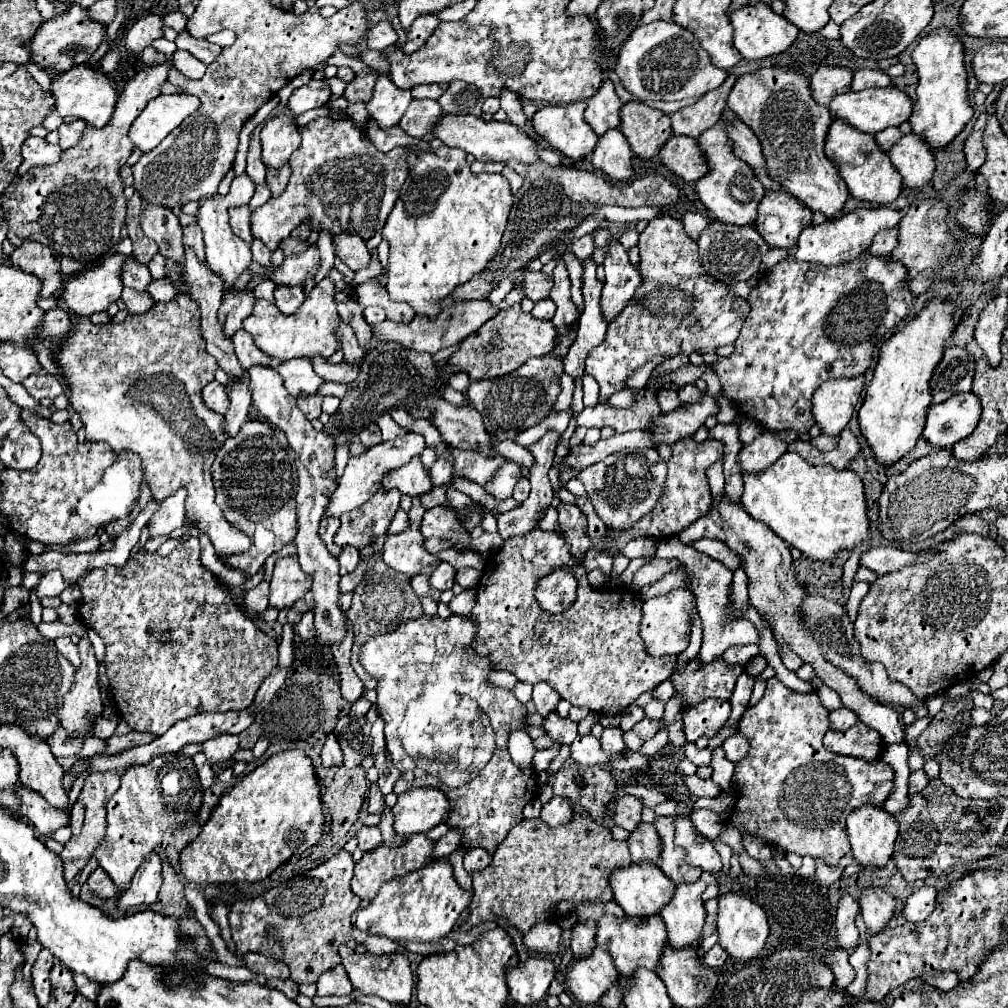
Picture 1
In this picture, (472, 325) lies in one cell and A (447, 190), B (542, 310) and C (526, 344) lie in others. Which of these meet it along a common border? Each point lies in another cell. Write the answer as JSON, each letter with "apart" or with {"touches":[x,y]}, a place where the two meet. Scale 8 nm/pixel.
{"A":{"touches":[429,316]},"B":"apart","C":{"touches":[479,327]}}

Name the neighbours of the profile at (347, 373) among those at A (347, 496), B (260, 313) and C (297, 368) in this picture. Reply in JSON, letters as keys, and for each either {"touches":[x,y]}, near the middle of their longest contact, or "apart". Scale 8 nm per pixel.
{"A":"apart","B":{"touches":[319,355]},"C":{"touches":[315,371]}}

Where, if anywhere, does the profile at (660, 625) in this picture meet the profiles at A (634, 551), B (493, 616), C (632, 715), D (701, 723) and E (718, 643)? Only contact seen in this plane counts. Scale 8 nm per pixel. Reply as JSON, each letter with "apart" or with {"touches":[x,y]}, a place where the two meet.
{"A":"apart","B":{"touches":[643,641]},"C":"apart","D":"apart","E":{"touches":[694,595]}}

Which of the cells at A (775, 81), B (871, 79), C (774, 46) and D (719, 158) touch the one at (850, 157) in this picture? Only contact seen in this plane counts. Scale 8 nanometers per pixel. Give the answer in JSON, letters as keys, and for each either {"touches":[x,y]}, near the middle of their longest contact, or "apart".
{"A":{"touches":[839,174]},"B":"apart","C":"apart","D":"apart"}

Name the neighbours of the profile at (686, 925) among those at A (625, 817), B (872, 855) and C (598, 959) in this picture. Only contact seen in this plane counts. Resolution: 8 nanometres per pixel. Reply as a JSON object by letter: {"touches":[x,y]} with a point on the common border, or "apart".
{"A":"apart","B":"apart","C":"apart"}

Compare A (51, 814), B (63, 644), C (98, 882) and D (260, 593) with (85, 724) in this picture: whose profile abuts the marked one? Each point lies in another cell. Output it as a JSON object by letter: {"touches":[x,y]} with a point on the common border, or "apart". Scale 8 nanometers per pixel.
{"A":"apart","B":{"touches":[79,657]},"C":"apart","D":"apart"}

